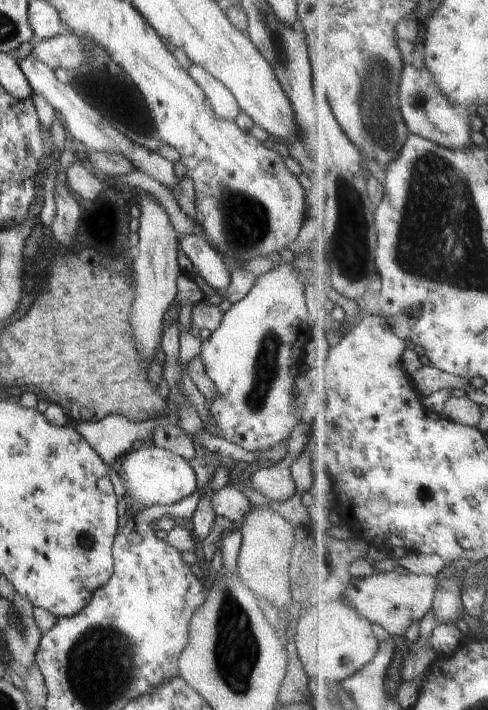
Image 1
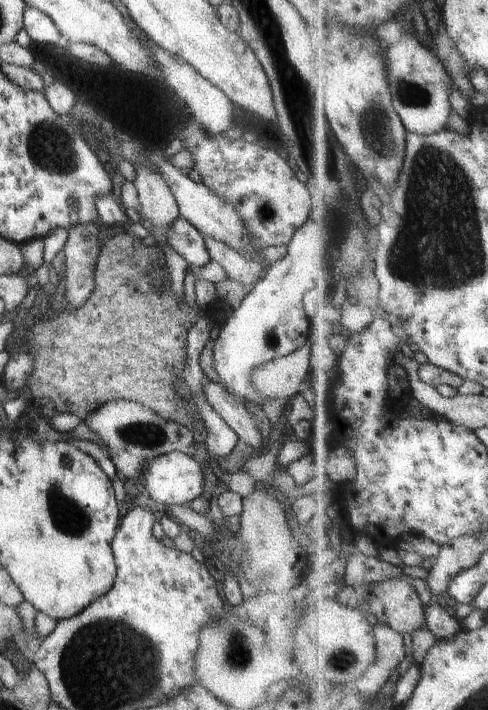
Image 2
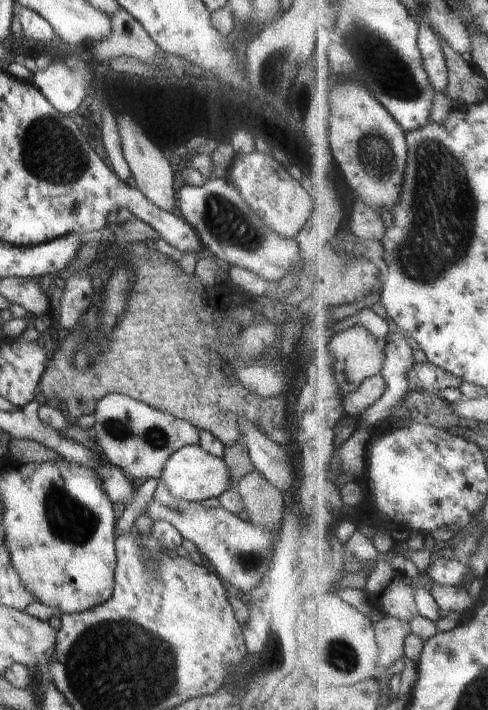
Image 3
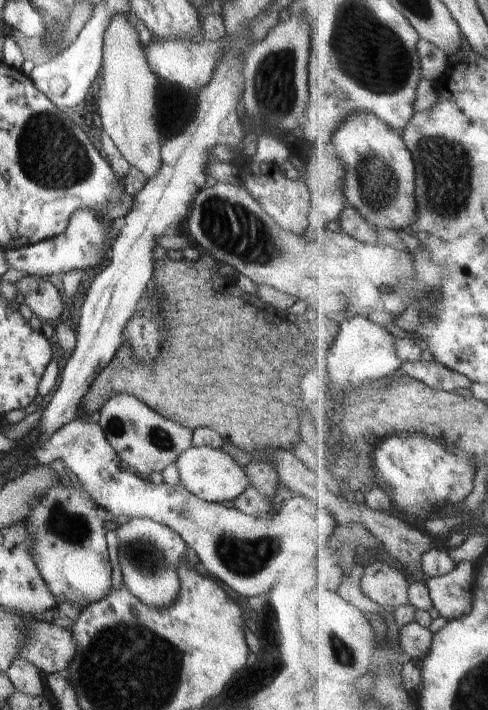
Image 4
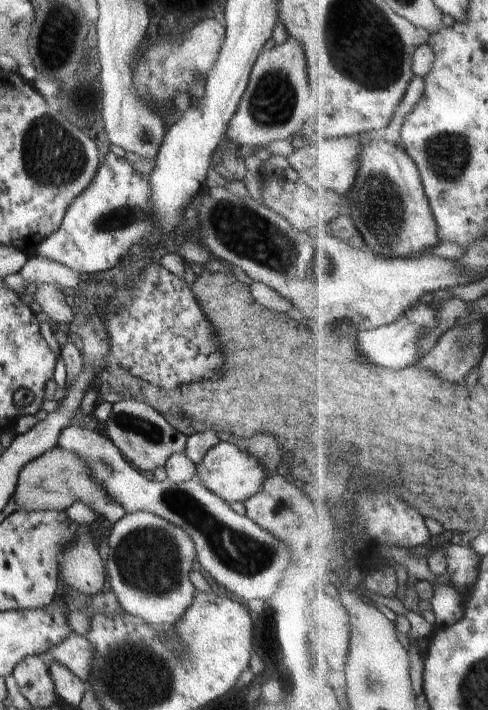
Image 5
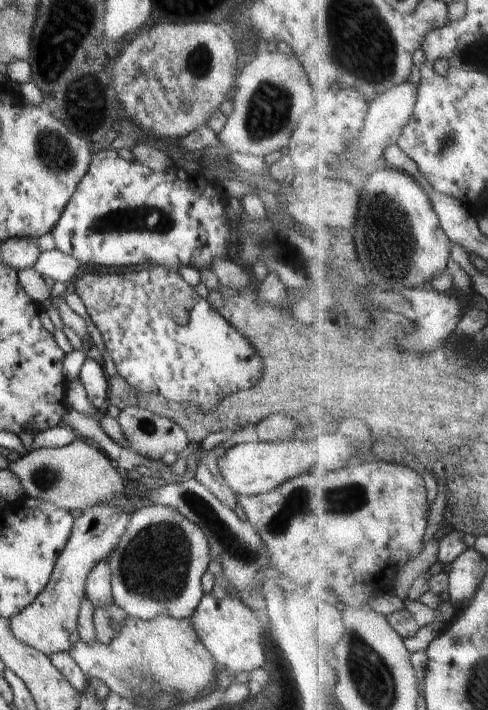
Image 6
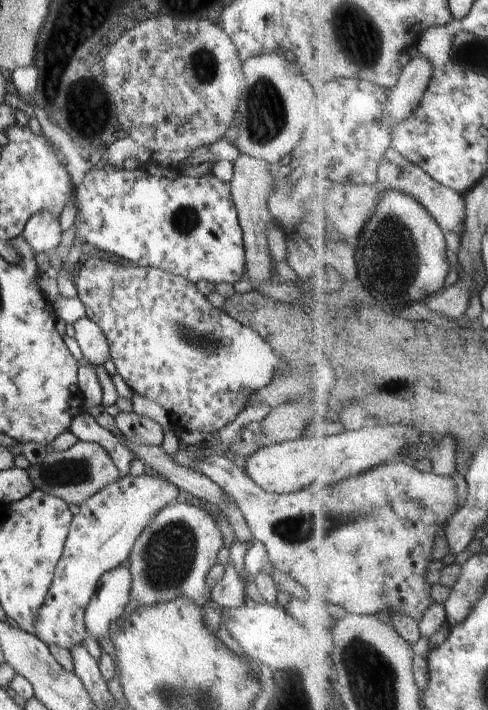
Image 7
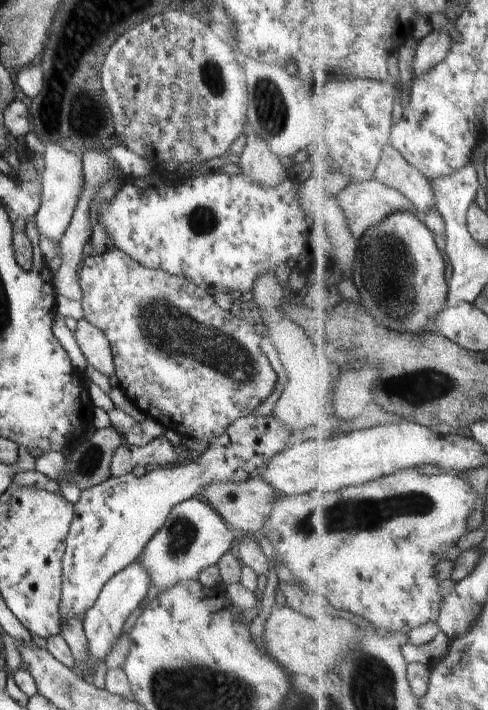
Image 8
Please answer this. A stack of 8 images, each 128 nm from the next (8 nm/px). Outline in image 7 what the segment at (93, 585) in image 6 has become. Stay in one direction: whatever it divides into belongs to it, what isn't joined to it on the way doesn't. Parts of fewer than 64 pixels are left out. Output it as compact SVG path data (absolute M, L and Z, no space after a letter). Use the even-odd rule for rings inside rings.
M120 565L102 575L96 594L92 596L84 614L84 624L96 640L110 636L112 622L124 620L124 608L130 605L132 576L127 565Z

